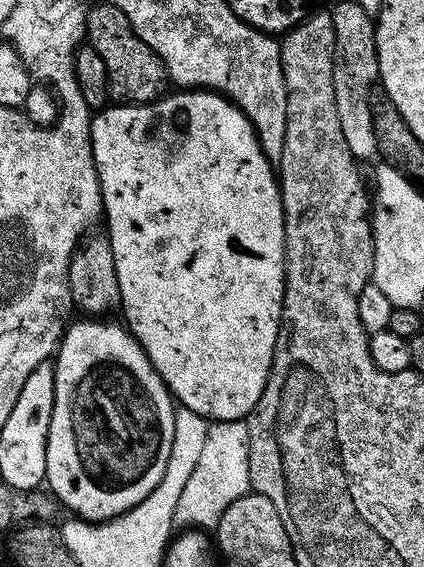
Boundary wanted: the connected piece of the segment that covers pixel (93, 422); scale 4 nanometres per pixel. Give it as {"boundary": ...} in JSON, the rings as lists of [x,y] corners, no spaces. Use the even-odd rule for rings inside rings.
{"boundary":[[[81,319],[72,320],[68,324],[59,348],[53,357],[55,367],[55,402],[53,403],[53,419],[49,423],[49,435],[47,436],[47,480],[50,492],[56,502],[67,509],[72,509],[76,518],[98,523],[119,517],[125,511],[137,507],[161,483],[161,475],[165,475],[165,463],[169,463],[169,447],[173,447],[173,423],[175,422],[176,402],[171,392],[167,390],[167,384],[159,378],[159,373],[153,367],[153,363],[145,355],[141,343],[133,336],[130,329],[122,324],[114,325],[107,319]]]}

